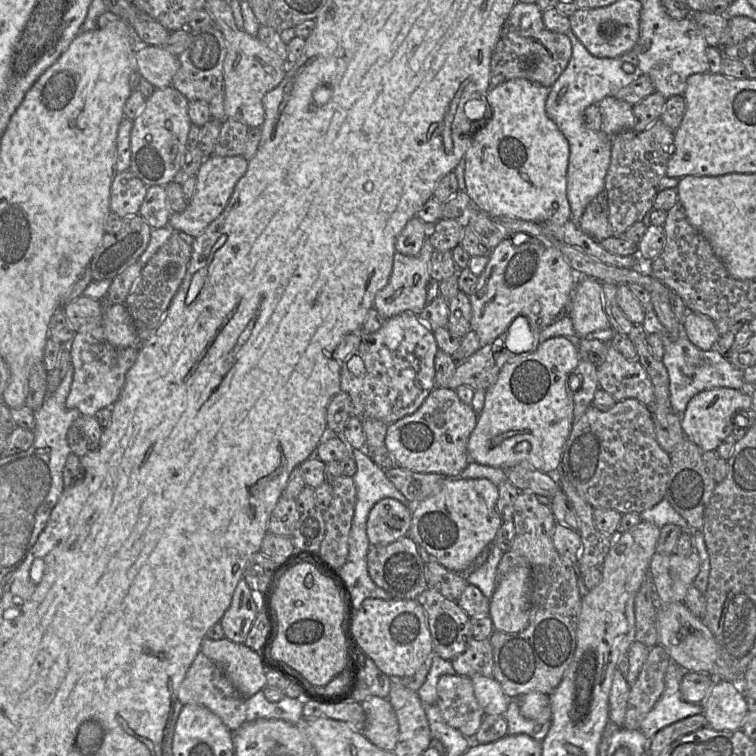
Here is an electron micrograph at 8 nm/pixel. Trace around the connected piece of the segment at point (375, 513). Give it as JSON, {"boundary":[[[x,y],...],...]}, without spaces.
{"boundary":[[[384,498],[371,509],[367,519],[367,537],[371,545],[388,545],[407,536],[411,510],[394,498]]]}

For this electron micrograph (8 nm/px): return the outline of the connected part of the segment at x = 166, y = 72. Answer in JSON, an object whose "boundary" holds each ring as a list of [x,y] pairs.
{"boundary":[[[138,46],[136,50],[137,71],[155,88],[165,88],[172,84],[179,68],[178,57],[162,46]]]}

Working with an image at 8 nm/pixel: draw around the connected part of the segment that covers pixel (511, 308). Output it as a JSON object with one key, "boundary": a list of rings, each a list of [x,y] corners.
{"boundary":[[[517,233],[502,240],[489,252],[488,263],[483,272],[478,276],[473,292],[469,295],[472,307],[470,320],[471,330],[479,339],[481,347],[494,343],[503,337],[507,328],[518,317],[527,319],[530,330],[533,330],[534,344],[531,350],[535,350],[539,344],[539,333],[549,327],[564,313],[568,313],[568,307],[575,285],[580,281],[581,273],[576,273],[568,264],[561,251],[544,237],[531,237],[527,234]]]}

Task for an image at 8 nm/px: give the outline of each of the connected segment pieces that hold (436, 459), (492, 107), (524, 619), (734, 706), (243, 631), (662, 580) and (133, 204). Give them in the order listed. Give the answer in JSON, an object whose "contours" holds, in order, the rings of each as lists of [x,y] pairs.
{"contours":[[[[435,388],[412,414],[388,425],[385,447],[402,468],[445,477],[459,477],[471,462],[467,445],[477,414],[463,403],[455,389]]],[[[514,78],[507,80],[488,91],[487,101],[488,110],[486,121],[479,123],[473,128],[473,136],[470,145],[465,152],[465,185],[466,193],[472,201],[472,206],[485,212],[490,217],[511,217],[535,223],[551,222],[555,225],[563,225],[571,218],[571,209],[567,199],[567,180],[569,165],[569,144],[557,125],[548,117],[545,102],[550,92],[550,88],[544,87],[538,83],[532,82],[525,78]]],[[[527,566],[518,567],[502,577],[490,599],[490,618],[495,630],[517,633],[525,629],[530,617],[531,571]]],[[[714,680],[709,695],[701,703],[707,727],[715,730],[740,729],[752,706],[739,685],[724,680]]],[[[242,578],[233,593],[232,601],[221,618],[221,625],[227,639],[244,644],[258,614],[252,590]]],[[[695,549],[685,557],[655,553],[650,562],[650,573],[660,603],[683,602],[699,570],[700,559]]],[[[133,172],[116,173],[110,192],[110,210],[120,217],[139,214],[148,186]]]]}

